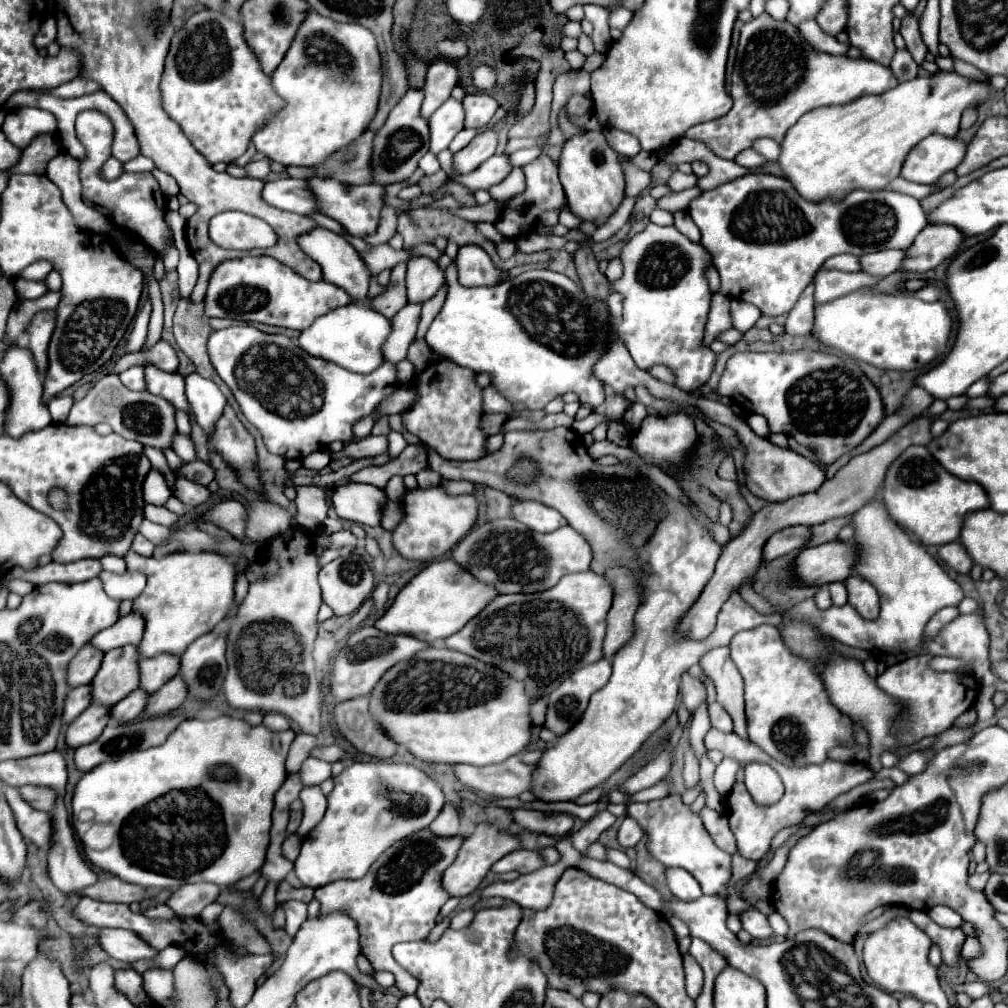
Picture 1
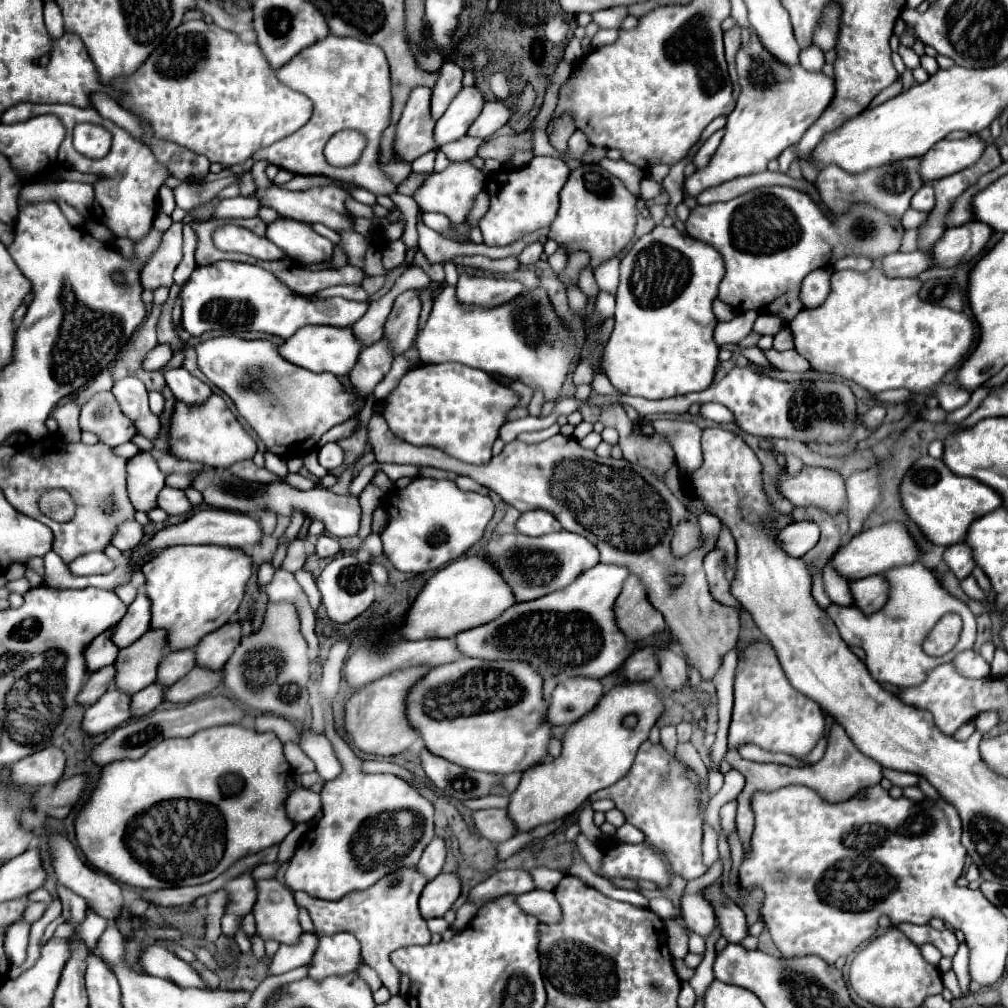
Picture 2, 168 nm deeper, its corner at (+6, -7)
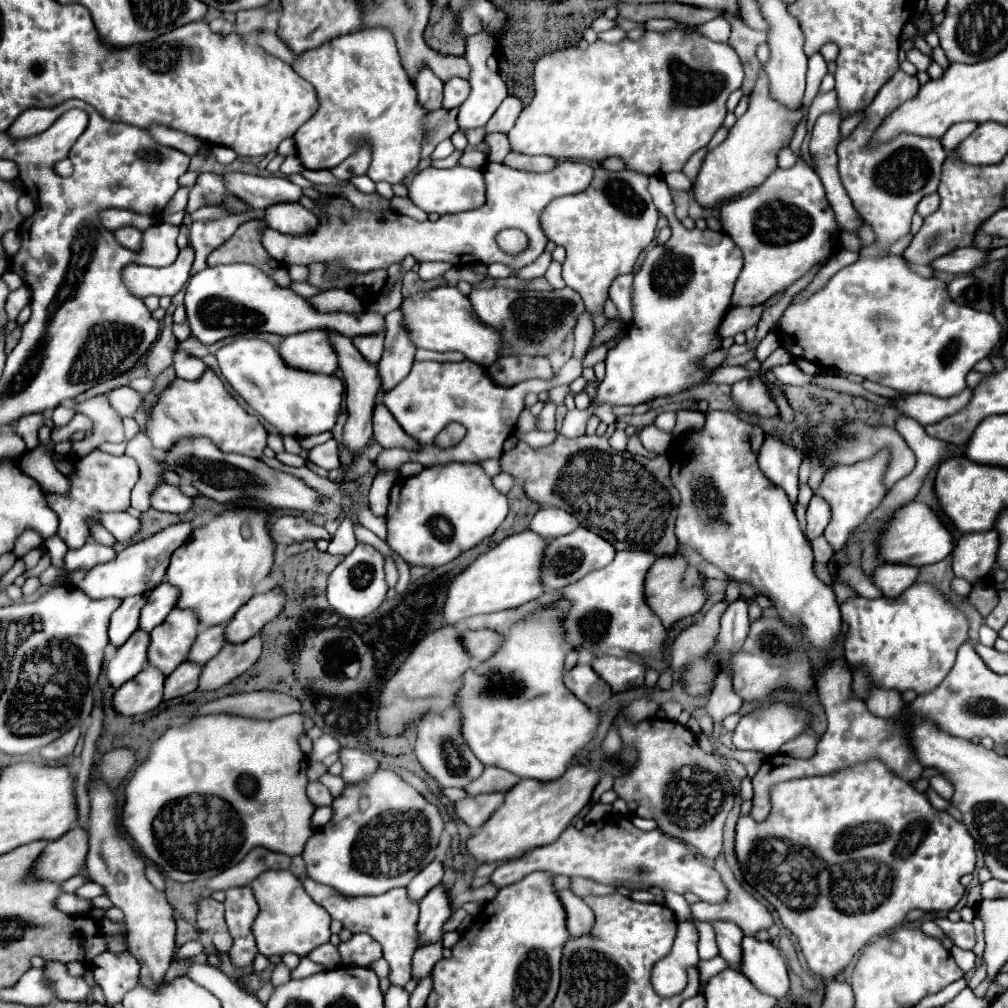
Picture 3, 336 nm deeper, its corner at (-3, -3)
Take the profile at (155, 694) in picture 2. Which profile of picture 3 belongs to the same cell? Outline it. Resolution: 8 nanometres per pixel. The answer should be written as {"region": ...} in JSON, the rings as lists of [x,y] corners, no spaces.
{"region":[[[184,661],[180,667],[176,667],[168,675],[166,685],[164,685],[164,699],[192,693],[198,687],[200,673],[202,673],[202,665],[192,663],[192,661]]]}

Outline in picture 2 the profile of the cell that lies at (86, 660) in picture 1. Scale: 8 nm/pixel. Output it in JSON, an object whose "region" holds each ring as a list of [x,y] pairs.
{"region":[[[105,631],[103,635],[99,635],[97,639],[91,641],[91,645],[85,649],[83,657],[85,657],[85,667],[89,673],[99,671],[101,667],[107,667],[107,663],[115,663],[115,655],[117,655],[117,647],[109,641],[109,631]]]}

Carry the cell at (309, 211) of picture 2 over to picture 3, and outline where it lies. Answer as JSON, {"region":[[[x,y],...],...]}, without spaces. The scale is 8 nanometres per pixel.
{"region":[[[230,171],[224,173],[222,177],[226,189],[232,195],[240,197],[244,203],[248,203],[252,209],[264,209],[268,205],[284,201],[298,201],[302,195],[302,189],[298,185],[276,175],[264,177],[264,175]]]}

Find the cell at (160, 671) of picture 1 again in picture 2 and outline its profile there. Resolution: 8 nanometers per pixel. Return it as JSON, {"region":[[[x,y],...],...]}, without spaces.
{"region":[[[171,651],[167,657],[159,661],[157,671],[157,683],[163,687],[171,687],[175,681],[179,681],[183,675],[187,675],[195,667],[195,655],[193,651]]]}

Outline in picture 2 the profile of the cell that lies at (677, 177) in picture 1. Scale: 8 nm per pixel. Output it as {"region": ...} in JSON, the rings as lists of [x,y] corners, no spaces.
{"region":[[[755,31],[747,45],[737,51],[737,75],[741,95],[737,107],[727,117],[725,135],[711,163],[685,179],[689,197],[697,197],[703,189],[721,185],[741,175],[753,175],[767,169],[771,159],[777,159],[789,145],[797,145],[805,131],[823,115],[835,97],[835,79],[823,71],[805,71],[801,65],[785,65],[777,61],[759,41]]]}

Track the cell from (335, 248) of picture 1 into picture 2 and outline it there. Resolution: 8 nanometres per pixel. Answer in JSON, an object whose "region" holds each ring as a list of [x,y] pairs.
{"region":[[[273,221],[267,227],[267,239],[301,265],[317,265],[333,257],[333,243],[301,221]]]}

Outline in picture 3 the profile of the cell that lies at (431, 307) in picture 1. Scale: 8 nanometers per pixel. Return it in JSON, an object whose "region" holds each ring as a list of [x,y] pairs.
{"region":[[[384,335],[360,337],[360,339],[352,339],[352,343],[368,363],[378,363],[380,361],[382,347],[384,347]]]}

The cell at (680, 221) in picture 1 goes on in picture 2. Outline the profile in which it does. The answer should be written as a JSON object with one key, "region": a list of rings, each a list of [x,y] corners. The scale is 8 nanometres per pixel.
{"region":[[[693,147],[693,151],[683,159],[683,161],[679,161],[679,163],[675,163],[675,167],[671,167],[671,171],[669,171],[669,175],[663,179],[663,187],[667,189],[667,193],[669,193],[669,203],[665,205],[665,211],[667,211],[667,217],[671,217],[673,219],[673,225],[681,231],[681,233],[685,233],[685,223],[683,221],[679,221],[679,217],[677,217],[677,213],[675,213],[675,207],[677,207],[677,203],[681,203],[683,201],[683,191],[681,191],[681,187],[683,187],[683,181],[685,181],[685,177],[683,177],[683,167],[691,161],[691,155],[695,155],[695,151],[697,151],[699,147]]]}

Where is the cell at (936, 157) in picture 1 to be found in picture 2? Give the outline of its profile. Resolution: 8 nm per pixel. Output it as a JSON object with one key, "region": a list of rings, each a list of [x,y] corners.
{"region":[[[969,135],[959,141],[943,139],[943,141],[935,143],[921,157],[919,175],[925,183],[949,177],[957,171],[971,167],[981,157],[983,149],[985,149],[985,143],[981,139],[977,139],[975,135]]]}

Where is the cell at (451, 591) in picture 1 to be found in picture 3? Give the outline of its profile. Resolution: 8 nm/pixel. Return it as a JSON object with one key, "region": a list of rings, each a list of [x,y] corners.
{"region":[[[528,529],[506,537],[500,545],[480,555],[466,571],[454,577],[448,603],[444,605],[444,625],[456,625],[466,617],[482,613],[516,609],[528,601],[538,599],[544,593],[544,585],[540,579],[540,563],[546,543],[548,541],[544,537]]]}

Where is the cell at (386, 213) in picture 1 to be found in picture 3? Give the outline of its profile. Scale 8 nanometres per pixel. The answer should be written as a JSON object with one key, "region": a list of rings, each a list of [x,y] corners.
{"region":[[[289,265],[287,266],[289,276],[294,282],[304,282],[308,277],[308,267],[301,265]]]}

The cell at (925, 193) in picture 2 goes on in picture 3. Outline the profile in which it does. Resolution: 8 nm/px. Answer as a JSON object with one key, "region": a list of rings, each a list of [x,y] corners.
{"region":[[[932,193],[932,195],[928,195],[928,197],[924,197],[920,203],[918,203],[918,207],[916,207],[916,211],[922,215],[922,217],[926,217],[926,215],[930,215],[930,213],[934,213],[936,209],[938,209],[938,205],[940,205],[940,197],[936,195],[936,193]]]}

